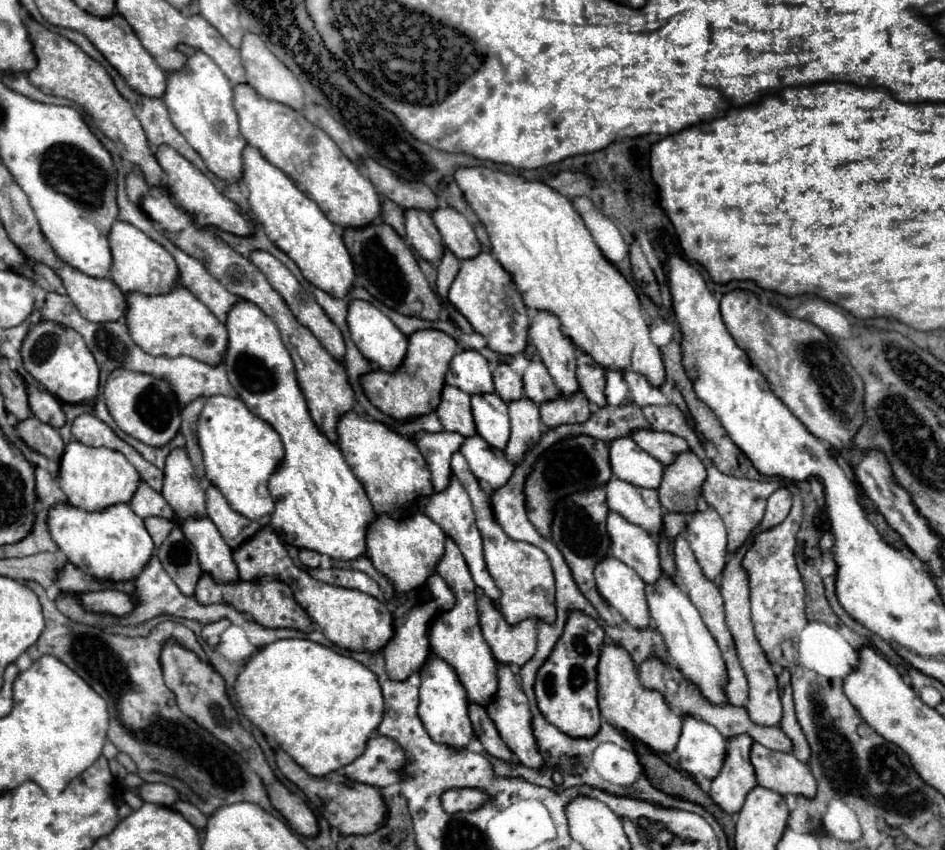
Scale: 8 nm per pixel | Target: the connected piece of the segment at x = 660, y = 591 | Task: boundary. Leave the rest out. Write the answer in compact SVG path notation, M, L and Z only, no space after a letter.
M662 575L656 583L646 585L646 599L648 599L650 621L654 629L662 633L670 661L684 673L686 679L690 679L702 689L702 695L710 703L726 705L728 703L726 693L722 691L726 683L726 665L720 657L720 649L712 639L710 631L706 629L698 609L680 587L680 583L668 575Z

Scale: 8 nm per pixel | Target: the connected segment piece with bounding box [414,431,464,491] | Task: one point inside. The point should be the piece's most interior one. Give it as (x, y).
(437, 448)

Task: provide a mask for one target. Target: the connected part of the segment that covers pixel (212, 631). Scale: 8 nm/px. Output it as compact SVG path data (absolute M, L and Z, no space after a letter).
M220 619L220 621L214 621L214 623L208 623L204 625L202 629L202 639L208 641L208 645L216 645L220 641L220 635L230 627L230 621L228 619Z

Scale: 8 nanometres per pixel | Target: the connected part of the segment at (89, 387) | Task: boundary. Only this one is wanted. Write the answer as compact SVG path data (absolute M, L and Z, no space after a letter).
M40 321L36 325L30 325L20 353L26 371L62 403L88 403L96 397L98 365L78 331L58 325L54 321Z

